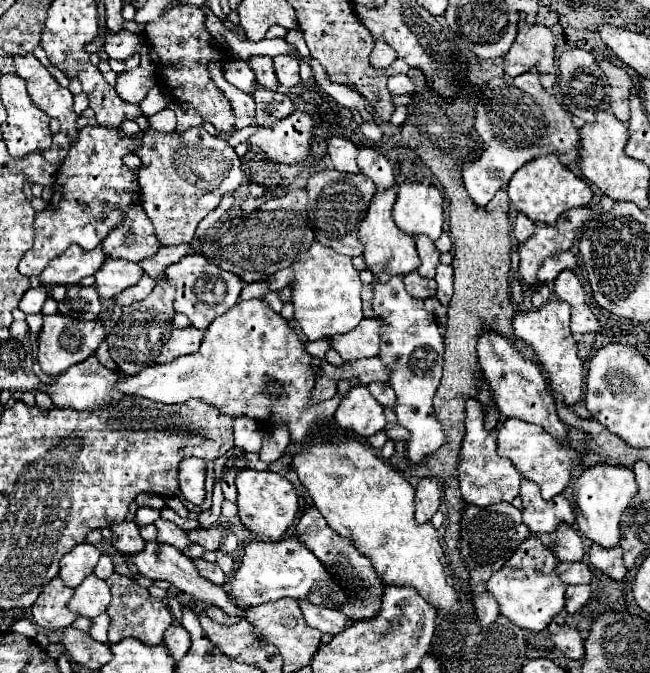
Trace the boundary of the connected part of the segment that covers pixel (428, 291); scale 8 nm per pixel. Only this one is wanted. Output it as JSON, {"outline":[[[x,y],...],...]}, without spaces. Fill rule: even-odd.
{"outline":[[[409,272],[403,276],[403,282],[407,286],[407,292],[413,294],[413,296],[419,296],[419,298],[429,298],[429,296],[435,296],[437,292],[437,284],[435,280],[429,280],[429,278],[421,278],[417,272]]]}

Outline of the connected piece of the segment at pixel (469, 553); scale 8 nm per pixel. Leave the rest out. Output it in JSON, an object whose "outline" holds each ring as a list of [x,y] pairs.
{"outline":[[[507,502],[493,504],[487,508],[479,508],[479,506],[465,508],[463,520],[461,520],[461,554],[465,558],[467,568],[471,570],[475,616],[483,626],[493,624],[499,616],[499,606],[487,590],[487,580],[497,570],[497,564],[501,564],[499,560],[509,560],[511,554],[517,550],[517,546],[521,546],[521,542],[525,542],[525,538],[529,538],[529,534],[531,534],[529,528],[523,524],[521,510],[517,510],[515,506],[511,506]]]}

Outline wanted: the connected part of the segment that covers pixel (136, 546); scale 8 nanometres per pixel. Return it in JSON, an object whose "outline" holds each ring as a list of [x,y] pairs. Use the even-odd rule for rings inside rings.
{"outline":[[[113,522],[111,528],[111,544],[123,554],[135,554],[145,548],[145,540],[139,534],[139,526],[135,522]]]}

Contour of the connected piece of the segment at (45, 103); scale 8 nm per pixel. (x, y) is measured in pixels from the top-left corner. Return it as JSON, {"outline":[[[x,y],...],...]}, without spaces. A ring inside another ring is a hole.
{"outline":[[[33,54],[15,56],[13,62],[17,68],[17,76],[27,80],[27,90],[35,106],[39,106],[47,116],[59,120],[61,132],[69,136],[71,144],[77,142],[79,116],[73,112],[73,94],[69,92],[69,88],[63,90]]]}

